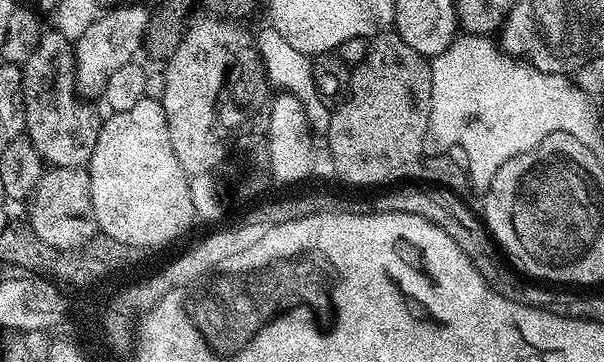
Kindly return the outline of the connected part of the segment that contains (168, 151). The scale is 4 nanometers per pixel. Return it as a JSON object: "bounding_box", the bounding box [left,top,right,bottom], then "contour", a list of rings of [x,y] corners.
{"bounding_box":[87,99,197,250],"contour":[[[142,99],[130,110],[112,112],[103,121],[94,148],[92,160],[87,165],[92,187],[92,201],[96,215],[96,227],[103,235],[118,238],[130,246],[145,250],[160,248],[176,240],[197,219],[194,202],[190,202],[188,173],[178,166],[174,158],[174,146],[170,146],[170,130],[166,126],[166,114],[159,100]]]}

